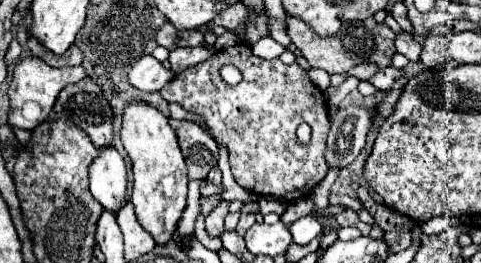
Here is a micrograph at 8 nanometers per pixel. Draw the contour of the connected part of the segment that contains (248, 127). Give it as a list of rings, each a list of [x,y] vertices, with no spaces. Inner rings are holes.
[[[239,41],[175,75],[161,89],[161,95],[167,103],[179,103],[189,113],[203,117],[217,145],[229,151],[235,181],[255,195],[277,195],[293,203],[309,197],[329,171],[329,163],[325,161],[325,137],[329,133],[327,99],[297,63],[285,65],[281,59],[265,61],[255,57],[245,41]],[[227,63],[235,65],[243,75],[243,81],[235,87],[229,87],[219,75]],[[301,123],[309,123],[313,129],[307,147],[295,141],[295,131]]]

